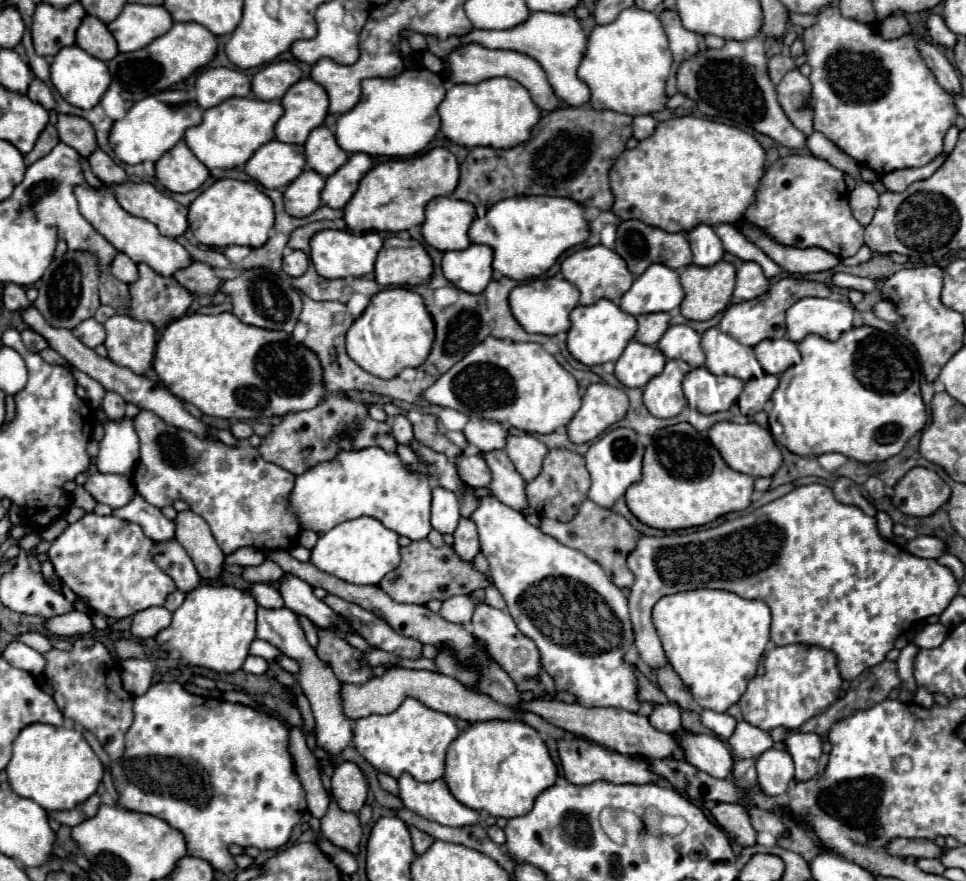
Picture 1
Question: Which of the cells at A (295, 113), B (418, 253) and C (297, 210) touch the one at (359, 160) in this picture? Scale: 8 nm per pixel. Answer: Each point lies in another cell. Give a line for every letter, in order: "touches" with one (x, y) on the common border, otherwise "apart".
A: apart
B: apart
C: touches (322, 191)

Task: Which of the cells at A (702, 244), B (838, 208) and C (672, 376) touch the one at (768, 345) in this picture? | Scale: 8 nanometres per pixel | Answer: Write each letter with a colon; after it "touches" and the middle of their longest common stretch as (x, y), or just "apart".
A: apart
B: apart
C: apart

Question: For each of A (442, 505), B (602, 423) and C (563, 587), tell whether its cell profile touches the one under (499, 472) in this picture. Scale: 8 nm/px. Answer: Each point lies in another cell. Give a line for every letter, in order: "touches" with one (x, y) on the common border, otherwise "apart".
A: apart
B: apart
C: touches (505, 504)

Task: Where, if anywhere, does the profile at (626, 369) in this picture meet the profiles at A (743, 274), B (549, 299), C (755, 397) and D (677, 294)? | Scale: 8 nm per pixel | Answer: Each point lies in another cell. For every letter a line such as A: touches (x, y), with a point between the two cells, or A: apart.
A: apart
B: apart
C: apart
D: apart

